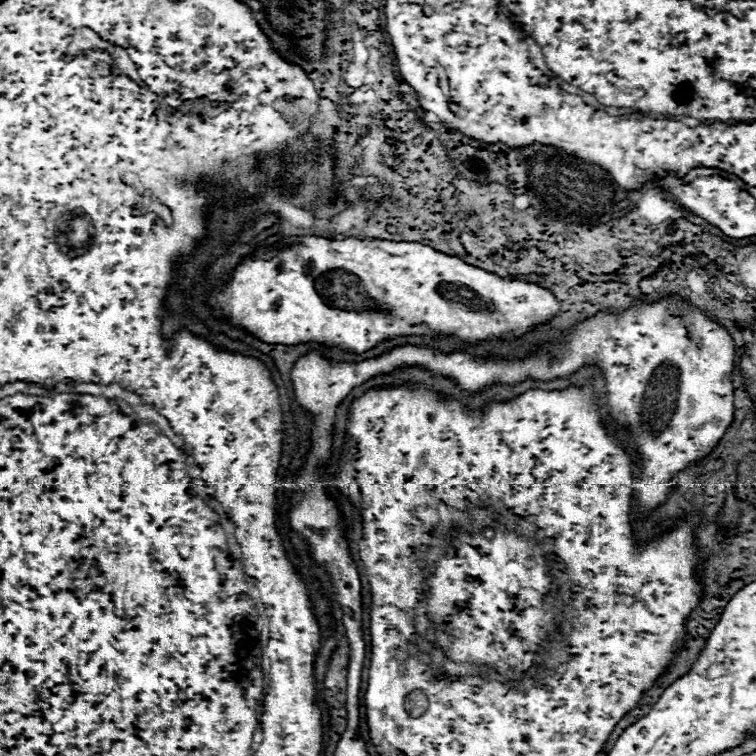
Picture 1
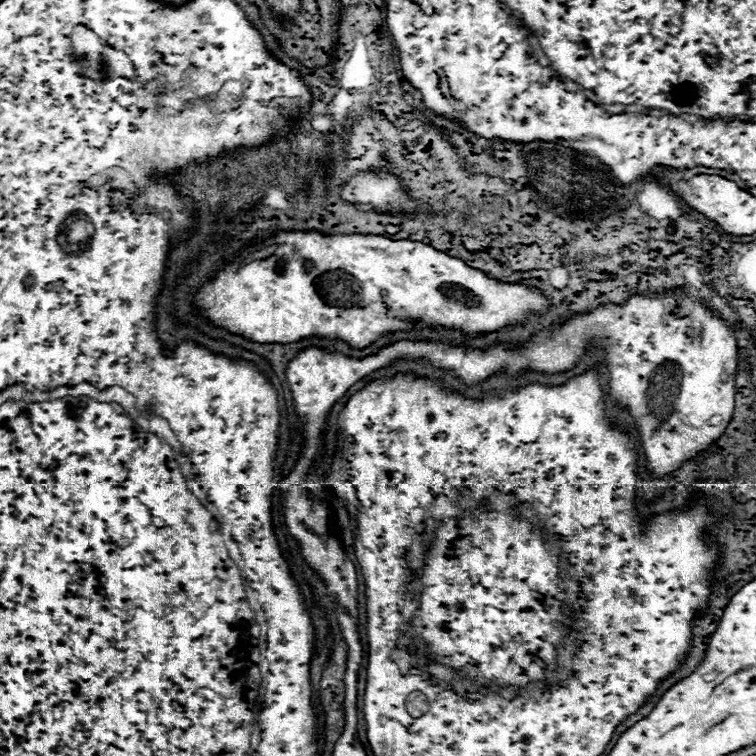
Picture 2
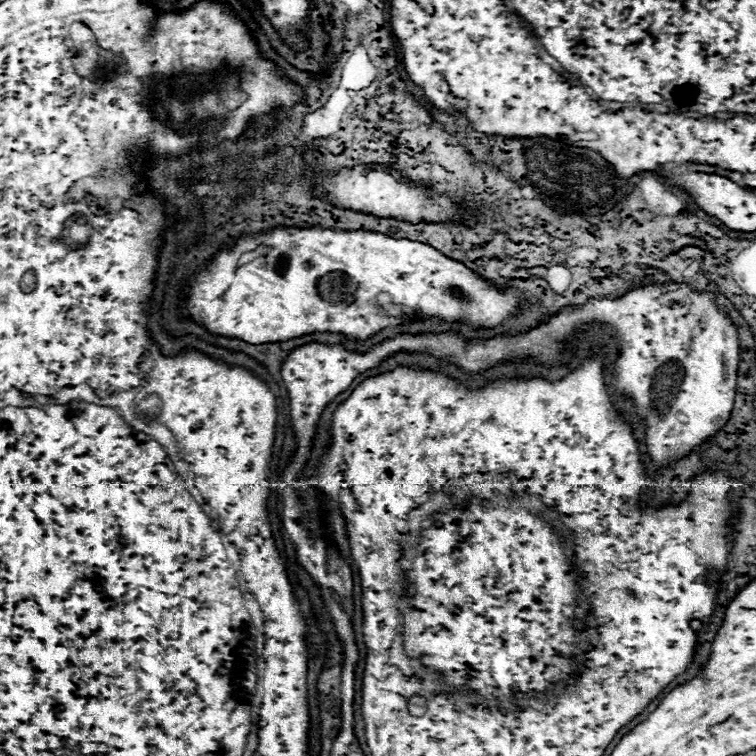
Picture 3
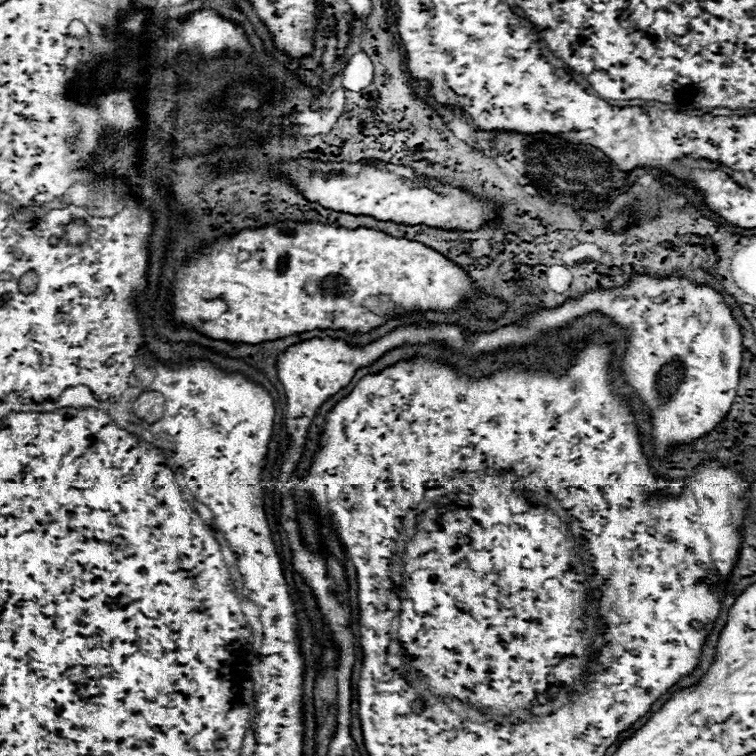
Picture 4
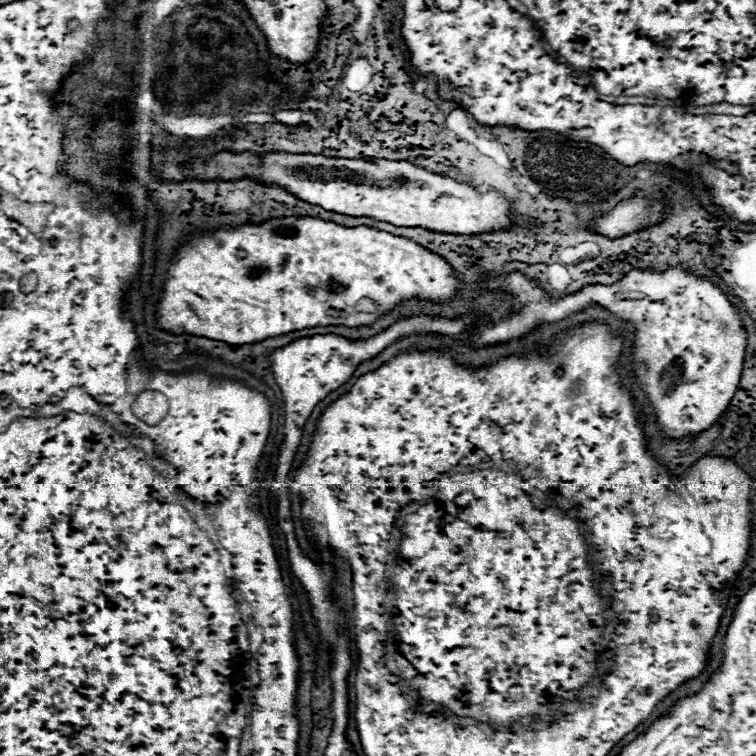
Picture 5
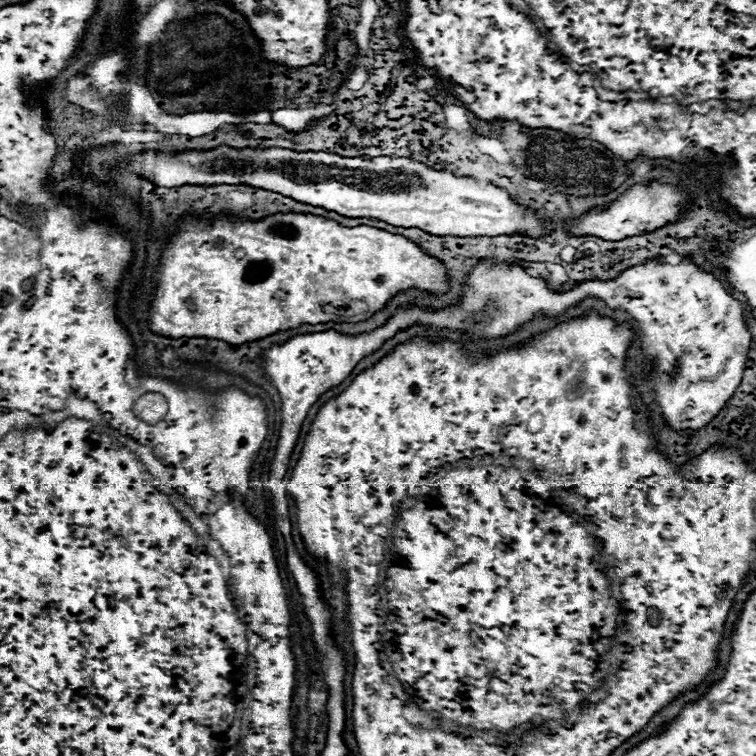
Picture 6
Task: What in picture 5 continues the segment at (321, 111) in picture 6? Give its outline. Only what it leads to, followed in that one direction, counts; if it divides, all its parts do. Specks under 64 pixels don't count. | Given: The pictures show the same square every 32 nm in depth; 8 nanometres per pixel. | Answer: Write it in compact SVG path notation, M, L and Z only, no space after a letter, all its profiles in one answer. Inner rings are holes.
M280 110L274 114L274 118L284 124L284 126L290 126L290 128L296 128L302 124L302 116L304 116L304 110Z

